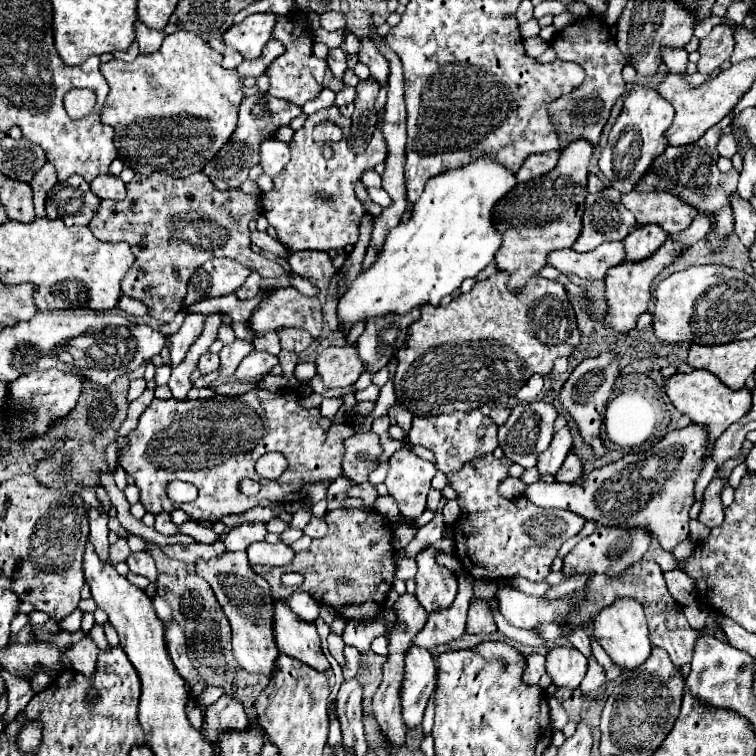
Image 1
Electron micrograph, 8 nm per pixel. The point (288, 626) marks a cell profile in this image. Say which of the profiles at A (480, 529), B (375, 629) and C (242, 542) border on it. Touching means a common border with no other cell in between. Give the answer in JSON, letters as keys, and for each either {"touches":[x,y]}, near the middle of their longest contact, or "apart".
{"A":"apart","B":"apart","C":"apart"}

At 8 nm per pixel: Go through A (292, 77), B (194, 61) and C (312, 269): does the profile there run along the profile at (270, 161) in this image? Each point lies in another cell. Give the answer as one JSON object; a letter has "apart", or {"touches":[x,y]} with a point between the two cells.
{"A":"apart","B":"apart","C":"apart"}

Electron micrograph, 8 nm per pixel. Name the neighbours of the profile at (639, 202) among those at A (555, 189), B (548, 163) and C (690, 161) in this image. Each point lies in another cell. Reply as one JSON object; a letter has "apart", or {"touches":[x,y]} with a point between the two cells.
{"A":"apart","B":"apart","C":{"touches":[670,193]}}

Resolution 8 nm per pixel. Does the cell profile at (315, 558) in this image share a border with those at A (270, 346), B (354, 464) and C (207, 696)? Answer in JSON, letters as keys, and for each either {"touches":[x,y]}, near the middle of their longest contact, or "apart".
{"A":"apart","B":"apart","C":"apart"}

